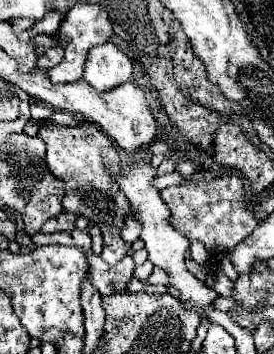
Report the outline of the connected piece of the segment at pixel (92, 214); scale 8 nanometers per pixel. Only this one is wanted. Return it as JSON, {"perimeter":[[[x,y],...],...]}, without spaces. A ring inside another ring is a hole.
{"perimeter":[[[75,117],[79,123],[75,127],[65,127],[65,125],[45,125],[39,129],[39,137],[47,145],[47,165],[53,175],[65,181],[65,197],[63,197],[63,207],[65,211],[75,211],[97,225],[103,225],[103,251],[101,257],[109,265],[119,263],[127,255],[125,241],[121,239],[121,227],[123,227],[123,217],[127,215],[127,197],[119,188],[119,183],[111,173],[107,173],[107,163],[115,163],[111,159],[111,153],[118,153],[111,144],[107,135],[97,129],[95,123],[83,117]]]}

